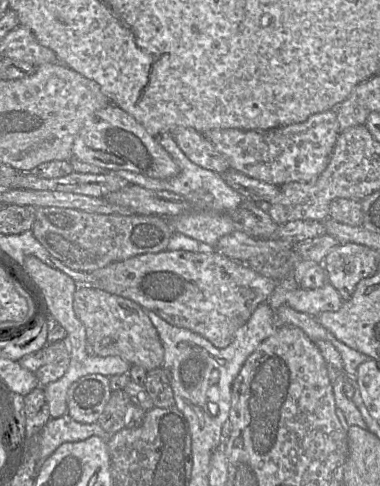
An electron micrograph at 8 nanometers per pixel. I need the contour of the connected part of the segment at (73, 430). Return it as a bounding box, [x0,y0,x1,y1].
[38,414,111,462]

